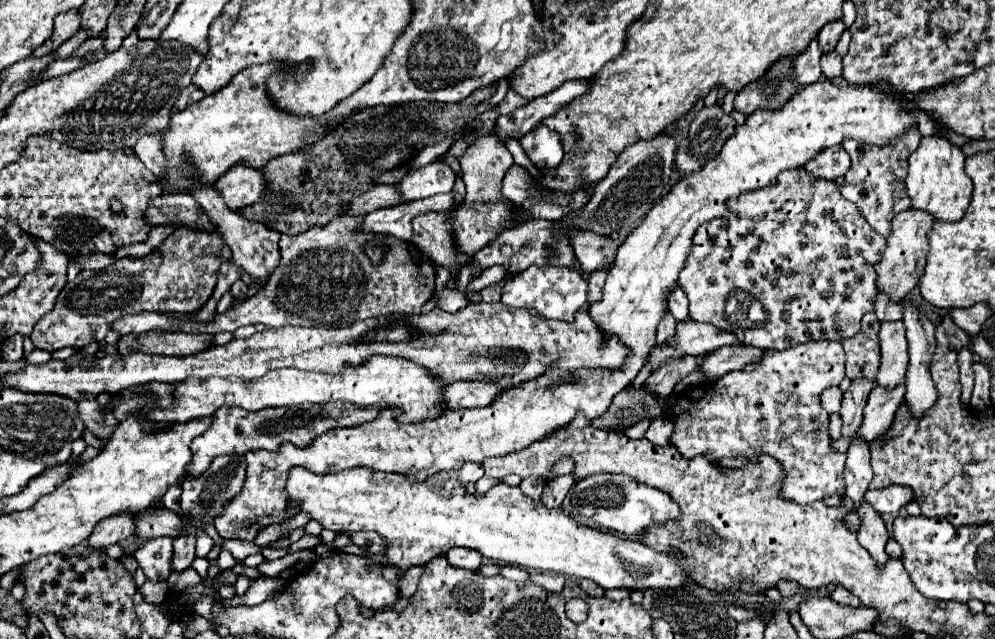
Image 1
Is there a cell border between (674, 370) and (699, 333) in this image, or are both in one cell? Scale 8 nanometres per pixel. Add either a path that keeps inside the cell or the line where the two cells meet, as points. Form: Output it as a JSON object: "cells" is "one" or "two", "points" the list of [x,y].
{"cells":"two","points":[[652,371],[657,370],[669,359],[681,359],[682,356],[687,355],[700,358]]}

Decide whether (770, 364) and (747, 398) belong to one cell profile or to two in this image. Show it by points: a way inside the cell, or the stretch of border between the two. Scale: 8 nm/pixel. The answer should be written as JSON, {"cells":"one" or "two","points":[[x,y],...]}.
{"cells":"one","points":[[750,389]]}

